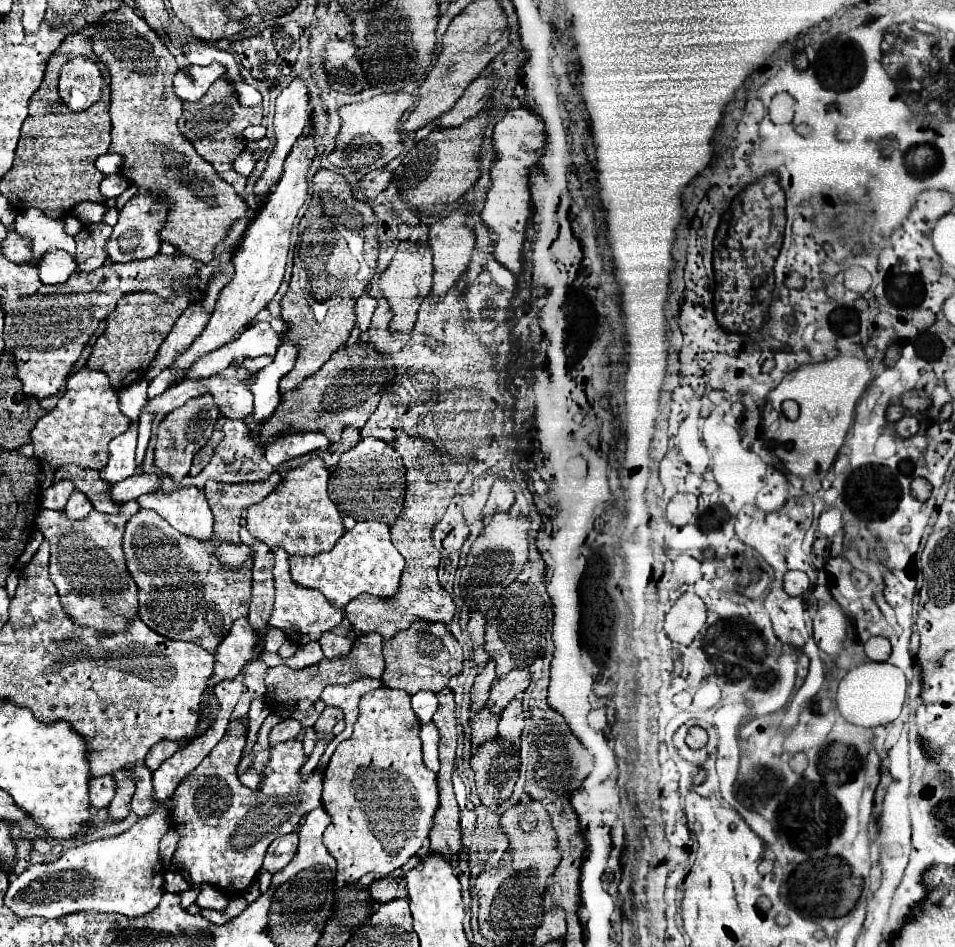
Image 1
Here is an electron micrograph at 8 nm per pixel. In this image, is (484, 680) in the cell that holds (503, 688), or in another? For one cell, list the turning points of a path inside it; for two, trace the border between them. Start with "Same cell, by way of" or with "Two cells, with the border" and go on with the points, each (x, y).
Two cells, with the border (486, 708), (491, 686), (493, 685), (493, 682), (495, 682), (496, 679)

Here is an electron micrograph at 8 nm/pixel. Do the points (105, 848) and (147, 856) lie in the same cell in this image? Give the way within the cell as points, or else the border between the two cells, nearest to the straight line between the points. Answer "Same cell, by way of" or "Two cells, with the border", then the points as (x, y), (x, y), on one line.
Same cell, by way of (126, 849)

